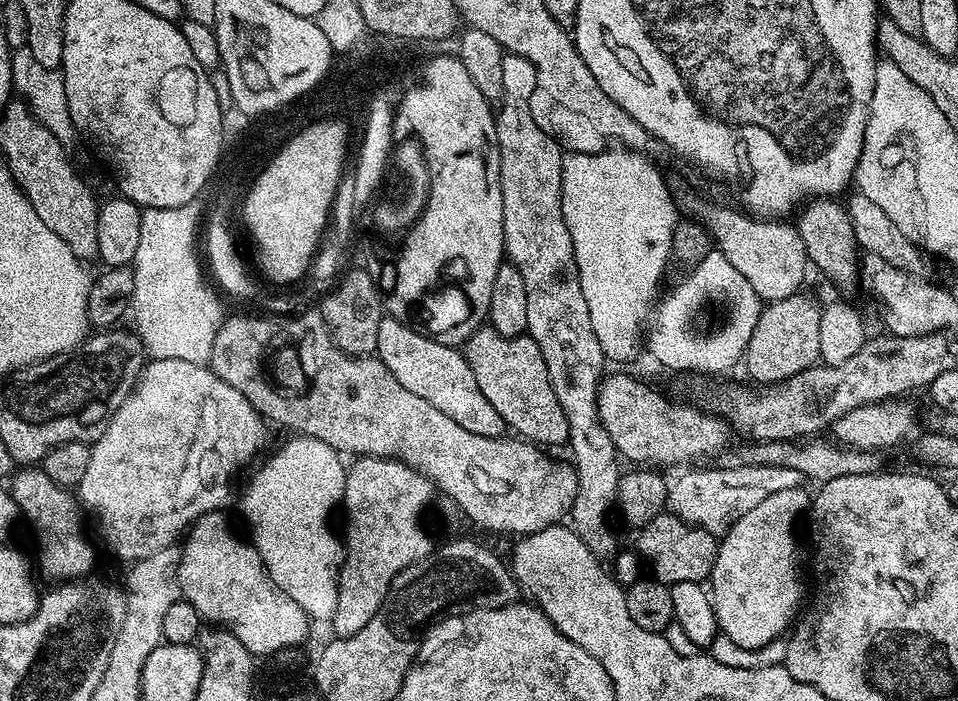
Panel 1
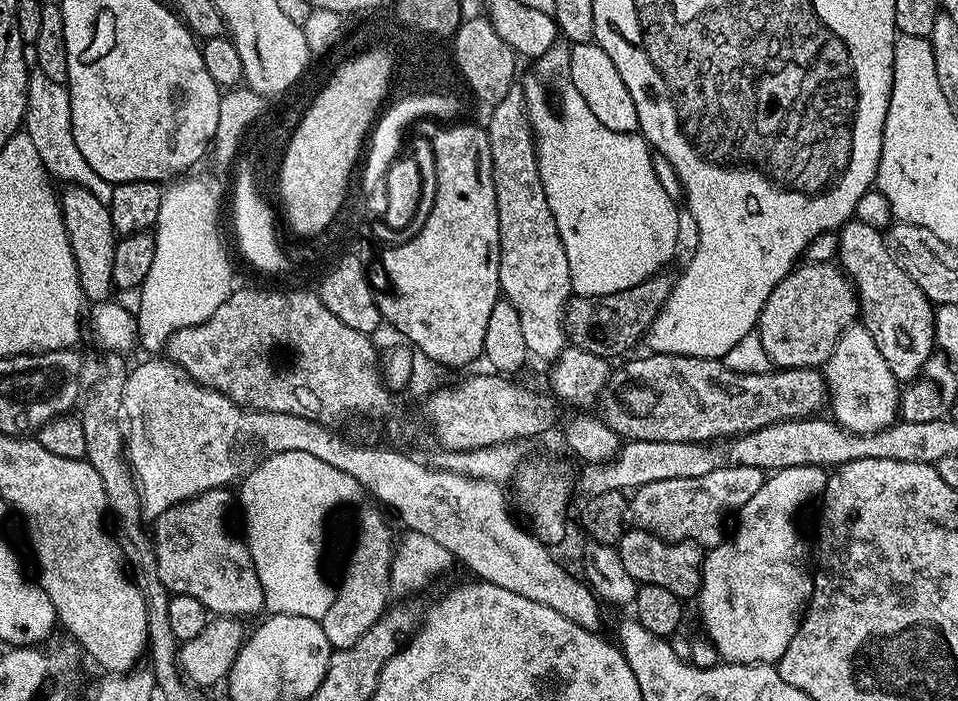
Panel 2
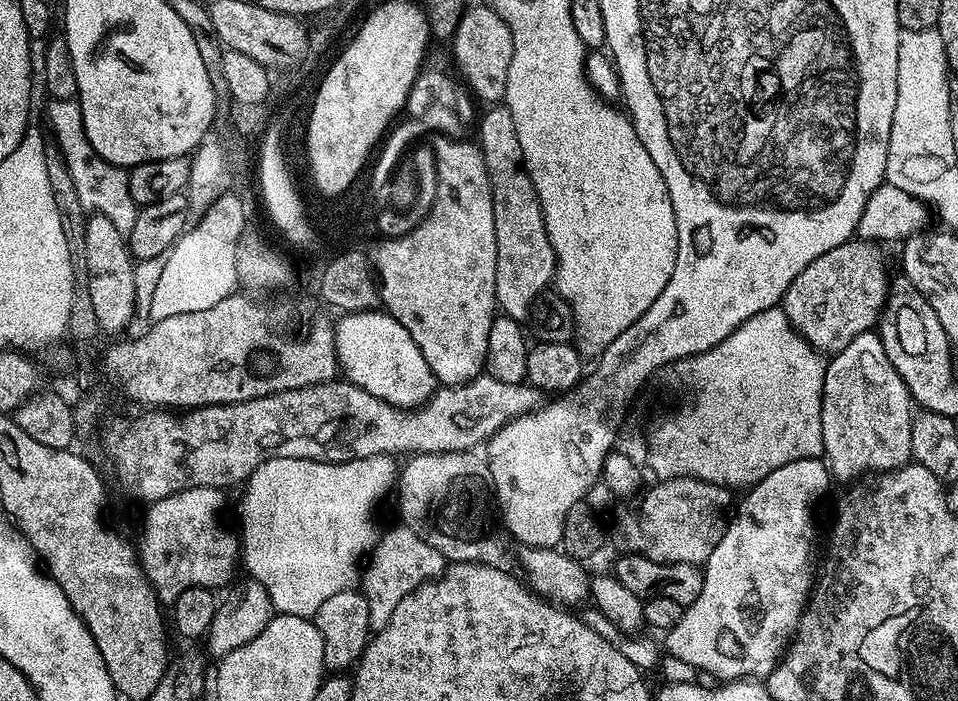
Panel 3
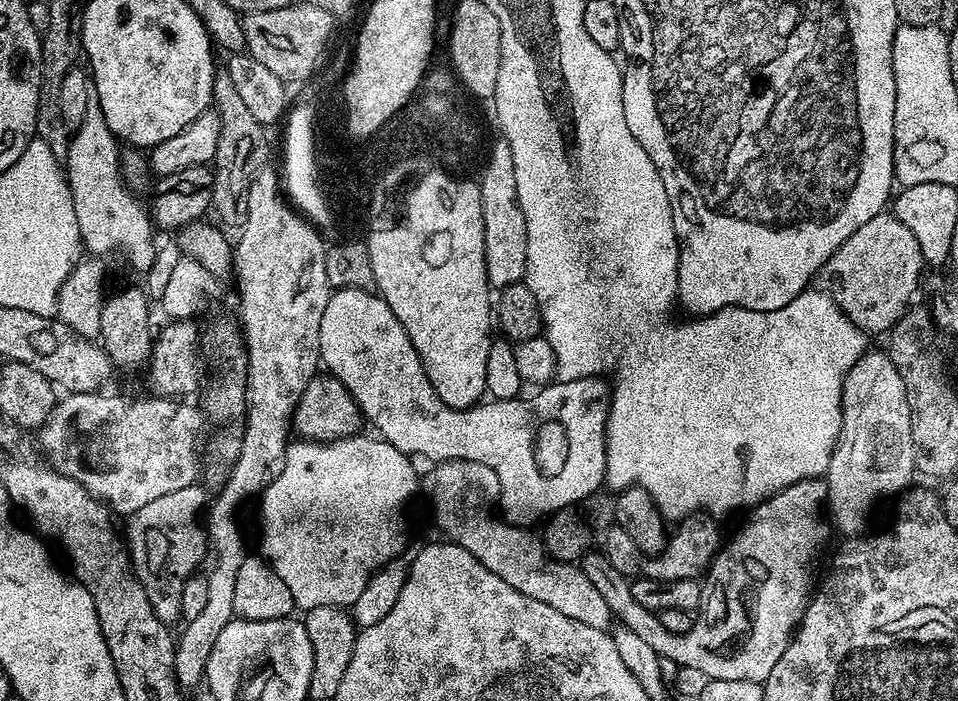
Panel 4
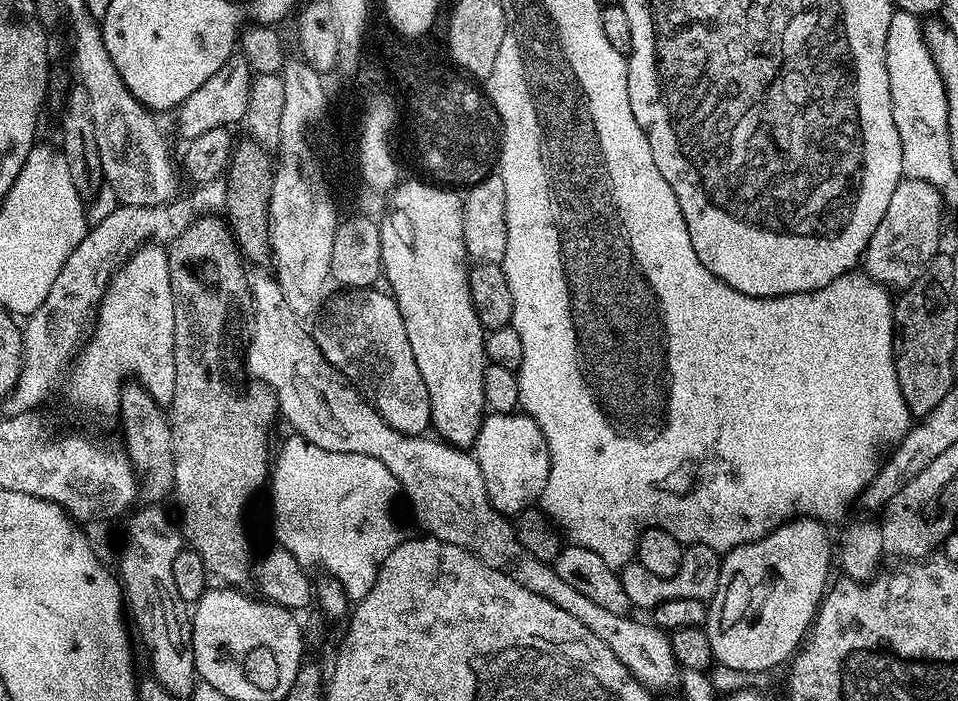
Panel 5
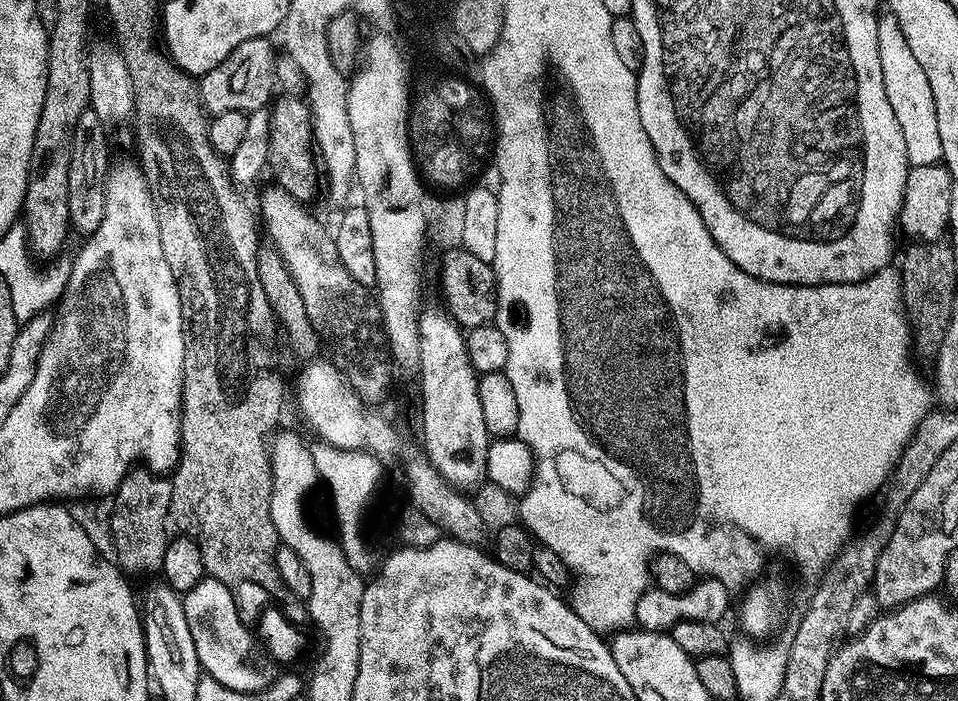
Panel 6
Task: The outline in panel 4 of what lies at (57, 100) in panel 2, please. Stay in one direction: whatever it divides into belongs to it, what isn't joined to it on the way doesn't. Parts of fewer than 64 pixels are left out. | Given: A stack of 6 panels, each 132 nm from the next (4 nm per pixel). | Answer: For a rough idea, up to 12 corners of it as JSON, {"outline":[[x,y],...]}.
{"outline":[[89,103],[66,179],[83,247],[129,257],[154,224],[124,179],[117,139]]}

